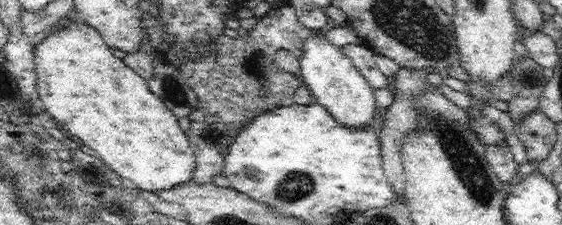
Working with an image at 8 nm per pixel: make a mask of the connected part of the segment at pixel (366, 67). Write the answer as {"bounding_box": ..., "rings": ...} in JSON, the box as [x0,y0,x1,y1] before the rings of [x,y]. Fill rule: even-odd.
{"bounding_box":[342,44,389,90],"rings":[[[349,44],[344,45],[342,51],[351,59],[374,90],[382,87],[389,88],[386,75],[381,73],[377,67],[374,49],[371,49],[367,44]]]}

